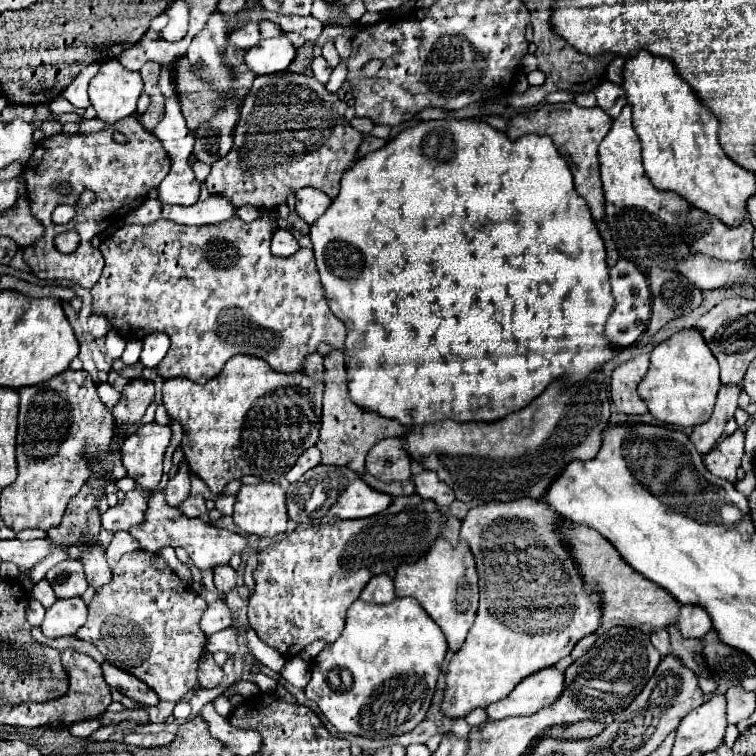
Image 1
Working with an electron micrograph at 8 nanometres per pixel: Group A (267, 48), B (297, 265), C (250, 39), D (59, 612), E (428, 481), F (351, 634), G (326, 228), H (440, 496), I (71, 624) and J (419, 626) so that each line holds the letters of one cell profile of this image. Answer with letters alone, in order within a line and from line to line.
A
B
C
D I
E H
F J
G

